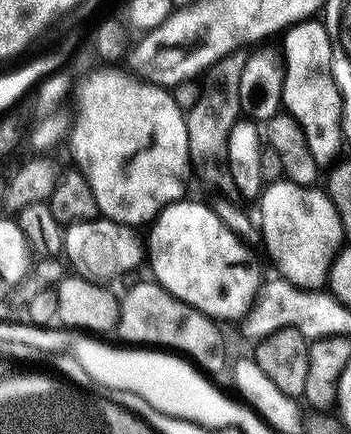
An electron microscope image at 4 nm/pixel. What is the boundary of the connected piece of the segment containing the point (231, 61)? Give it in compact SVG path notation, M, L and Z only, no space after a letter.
M235 51L222 57L211 65L200 77L198 98L192 107L185 110L186 130L188 131L188 147L193 176L199 177L218 195L227 189L233 190L232 175L228 167L228 135L232 127L239 121L240 107L240 71L244 71L247 54Z

